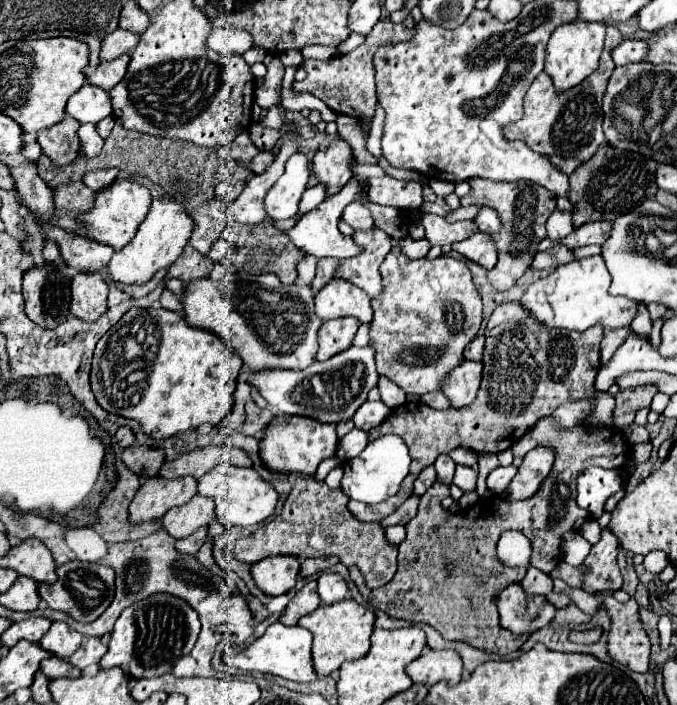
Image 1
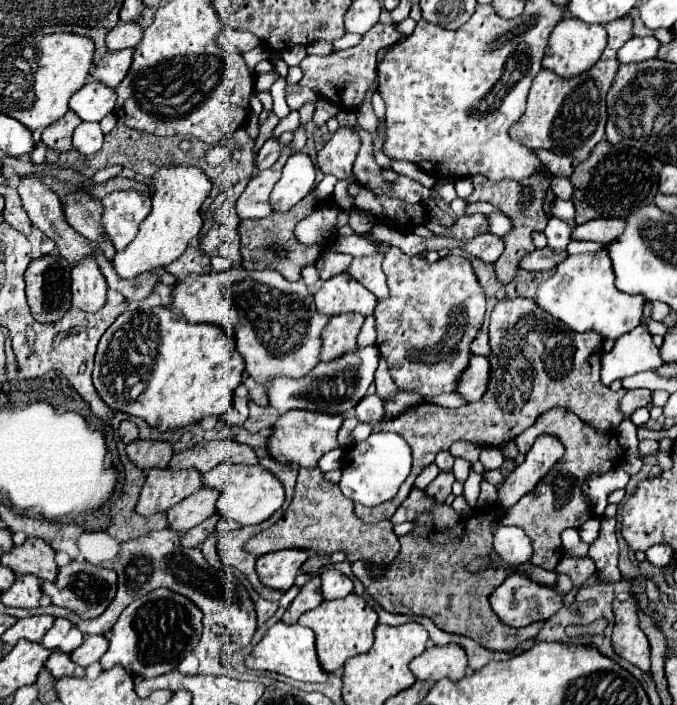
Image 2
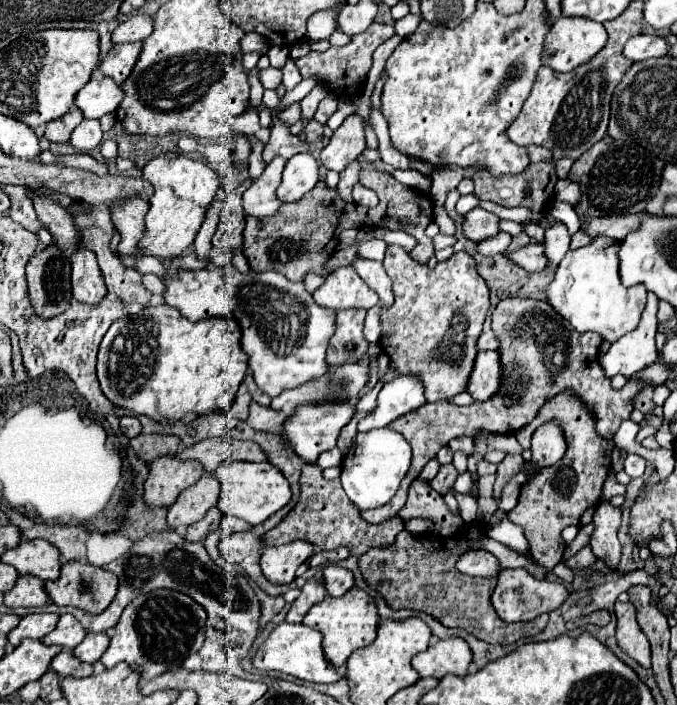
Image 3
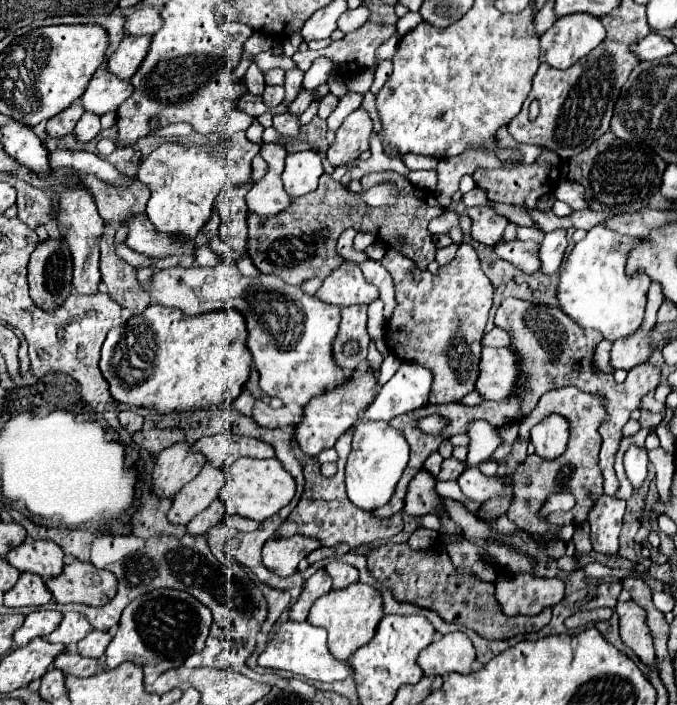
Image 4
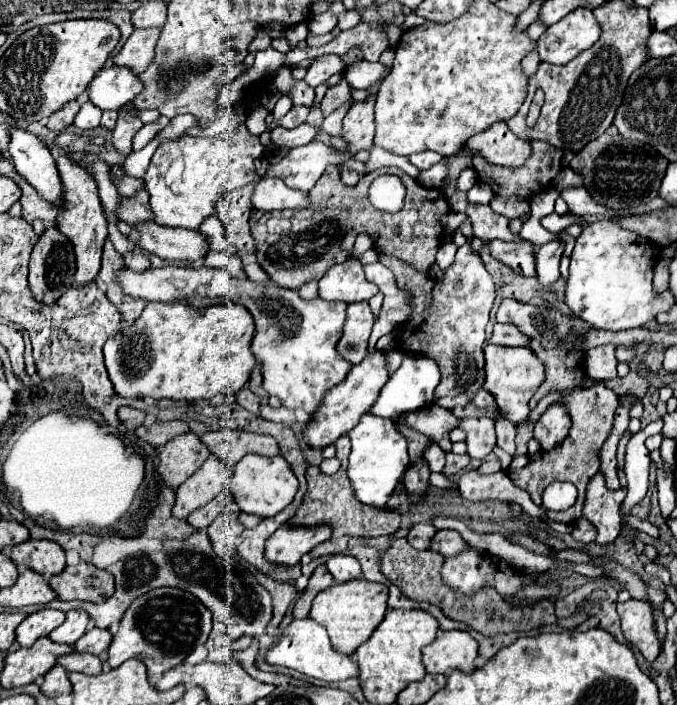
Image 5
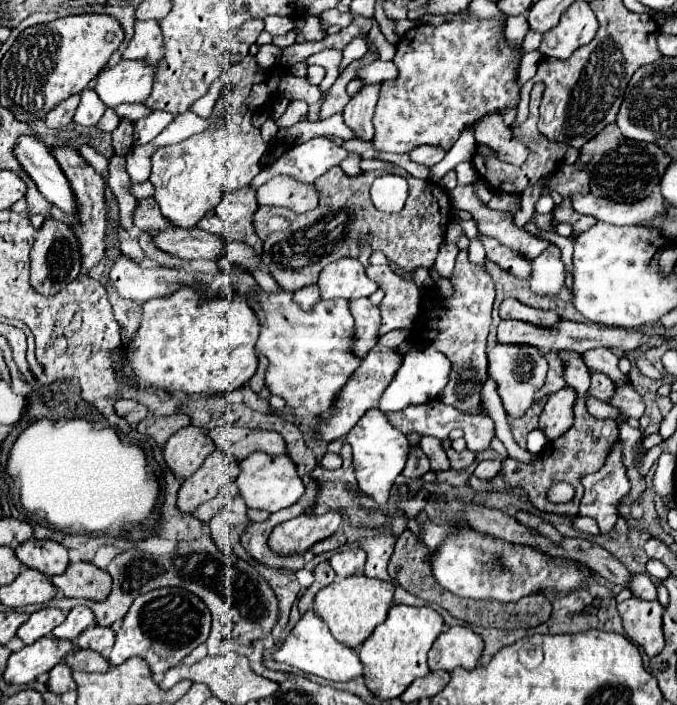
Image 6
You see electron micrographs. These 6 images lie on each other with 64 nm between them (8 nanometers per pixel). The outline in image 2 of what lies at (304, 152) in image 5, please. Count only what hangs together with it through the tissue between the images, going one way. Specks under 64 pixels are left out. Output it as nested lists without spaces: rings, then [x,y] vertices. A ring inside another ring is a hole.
[[[296,152],[288,158],[280,182],[270,194],[274,210],[286,212],[298,204],[316,184],[316,164],[304,152]]]

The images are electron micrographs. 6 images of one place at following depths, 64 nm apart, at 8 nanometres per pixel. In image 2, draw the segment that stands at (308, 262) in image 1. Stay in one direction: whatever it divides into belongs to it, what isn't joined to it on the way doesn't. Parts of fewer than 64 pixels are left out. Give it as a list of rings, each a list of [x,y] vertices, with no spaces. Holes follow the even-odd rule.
[[[310,264],[310,266],[306,266],[306,268],[302,270],[302,280],[304,280],[304,284],[306,284],[310,290],[320,284],[320,276],[318,276],[318,270],[314,268],[314,264]]]

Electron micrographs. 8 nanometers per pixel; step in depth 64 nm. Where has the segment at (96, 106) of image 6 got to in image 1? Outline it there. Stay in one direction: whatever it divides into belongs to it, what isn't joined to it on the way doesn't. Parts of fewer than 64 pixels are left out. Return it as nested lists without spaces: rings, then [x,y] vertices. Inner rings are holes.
[[[82,124],[80,130],[78,130],[78,138],[80,138],[80,146],[82,146],[82,152],[92,158],[92,156],[98,156],[102,146],[104,146],[104,140],[100,138],[98,130],[94,124]]]

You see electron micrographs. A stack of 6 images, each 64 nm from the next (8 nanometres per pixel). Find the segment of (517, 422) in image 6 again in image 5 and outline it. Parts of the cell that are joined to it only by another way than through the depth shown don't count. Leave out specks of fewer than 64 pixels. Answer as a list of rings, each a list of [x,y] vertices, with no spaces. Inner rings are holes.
[[[524,420],[516,426],[516,446],[518,446],[518,454],[526,454],[526,442],[532,438],[534,432],[534,422]]]

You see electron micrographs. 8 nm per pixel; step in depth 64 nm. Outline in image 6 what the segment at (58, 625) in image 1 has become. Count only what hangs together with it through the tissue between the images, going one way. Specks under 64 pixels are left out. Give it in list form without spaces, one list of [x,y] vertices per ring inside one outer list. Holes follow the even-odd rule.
[[[76,606],[68,612],[66,620],[56,626],[56,630],[52,630],[52,634],[56,638],[62,638],[62,640],[74,640],[78,638],[90,624],[94,624],[94,612],[88,608],[88,606]]]

